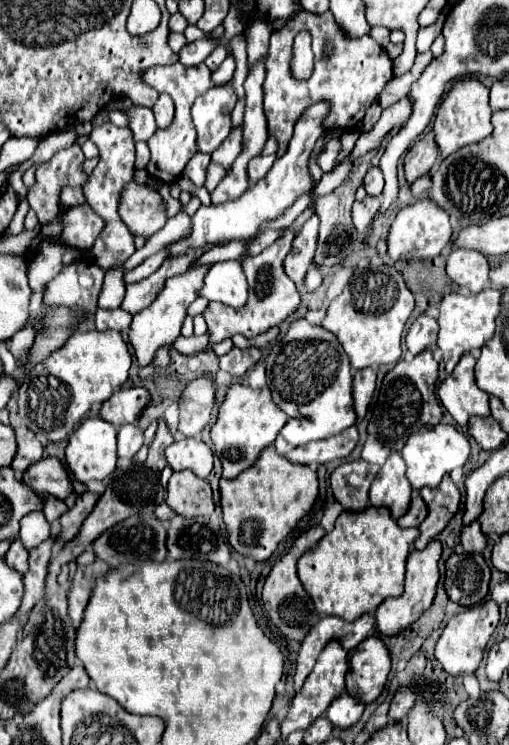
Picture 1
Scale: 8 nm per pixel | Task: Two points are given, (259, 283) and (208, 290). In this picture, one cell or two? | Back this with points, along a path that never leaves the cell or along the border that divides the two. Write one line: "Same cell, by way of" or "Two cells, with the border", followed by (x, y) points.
Two cells, with the border (209, 301), (218, 301), (232, 308), (241, 308), (246, 304), (249, 298), (249, 286), (246, 275), (241, 267), (241, 259)

